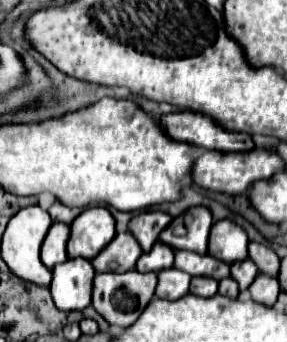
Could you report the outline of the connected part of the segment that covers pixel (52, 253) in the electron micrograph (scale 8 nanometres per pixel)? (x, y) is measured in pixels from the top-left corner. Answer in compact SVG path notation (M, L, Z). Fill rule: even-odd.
M54 223L52 229L48 229L48 237L44 239L44 245L40 249L40 259L48 269L52 269L58 263L64 263L66 257L66 241L70 237L70 227L64 223Z

